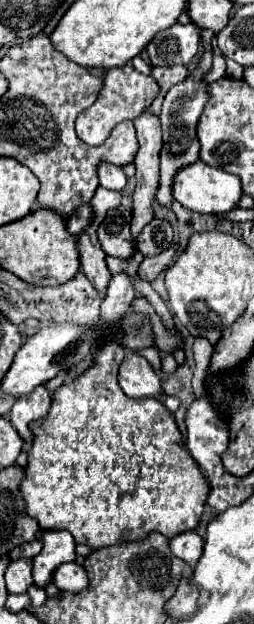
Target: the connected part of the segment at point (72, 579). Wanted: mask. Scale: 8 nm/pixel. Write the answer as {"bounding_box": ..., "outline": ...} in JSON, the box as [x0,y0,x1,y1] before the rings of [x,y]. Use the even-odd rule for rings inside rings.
{"bounding_box":[52,562,88,592],"outline":[[[70,562],[70,564],[60,564],[60,568],[56,568],[54,572],[54,580],[52,580],[62,592],[80,592],[88,586],[88,574],[84,570],[84,566],[80,566],[78,562]]]}

